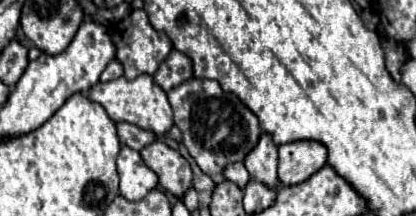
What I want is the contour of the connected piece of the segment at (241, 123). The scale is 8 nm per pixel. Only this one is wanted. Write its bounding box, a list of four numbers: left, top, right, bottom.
[168,79,262,177]

